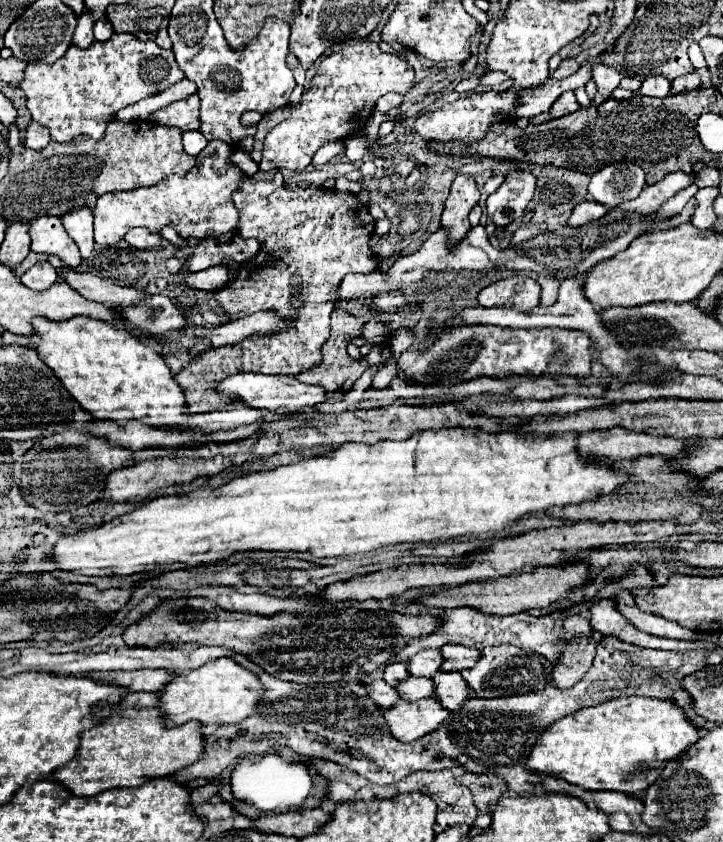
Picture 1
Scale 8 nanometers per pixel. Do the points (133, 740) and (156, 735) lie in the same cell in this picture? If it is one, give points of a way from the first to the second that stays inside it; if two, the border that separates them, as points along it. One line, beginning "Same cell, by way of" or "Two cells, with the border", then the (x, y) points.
Same cell, by way of (155, 732)

